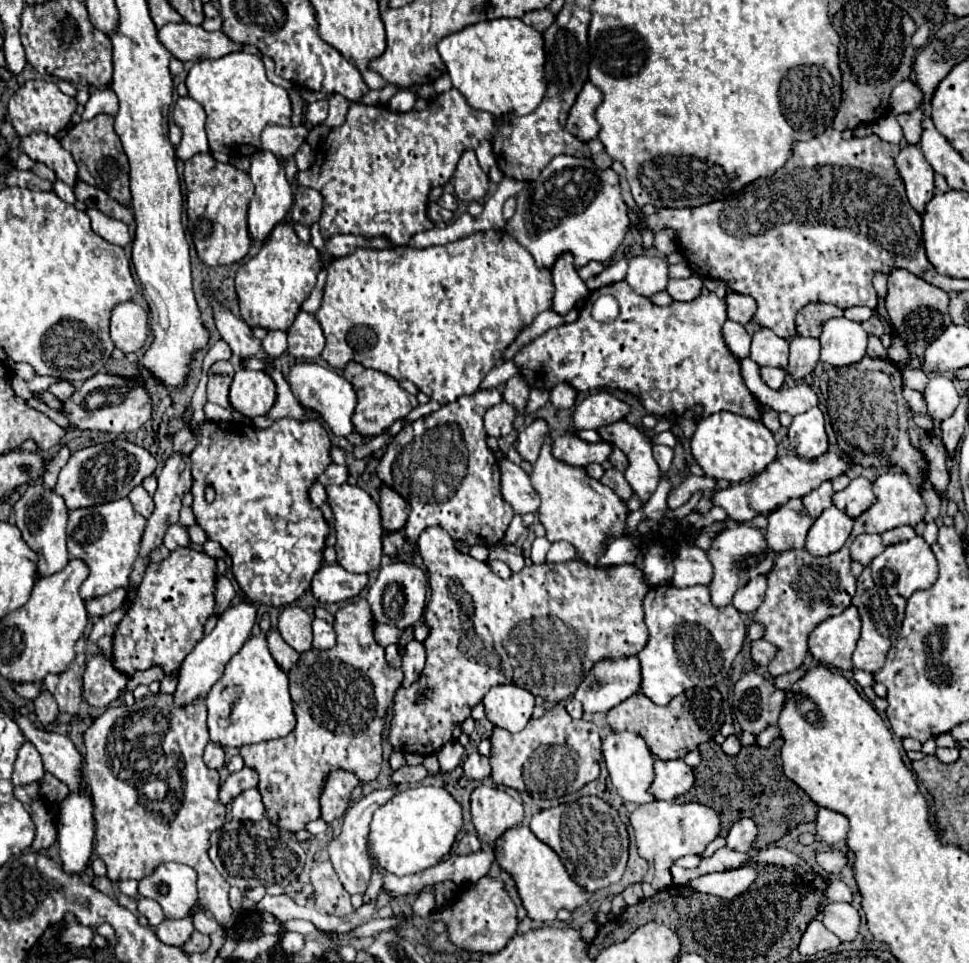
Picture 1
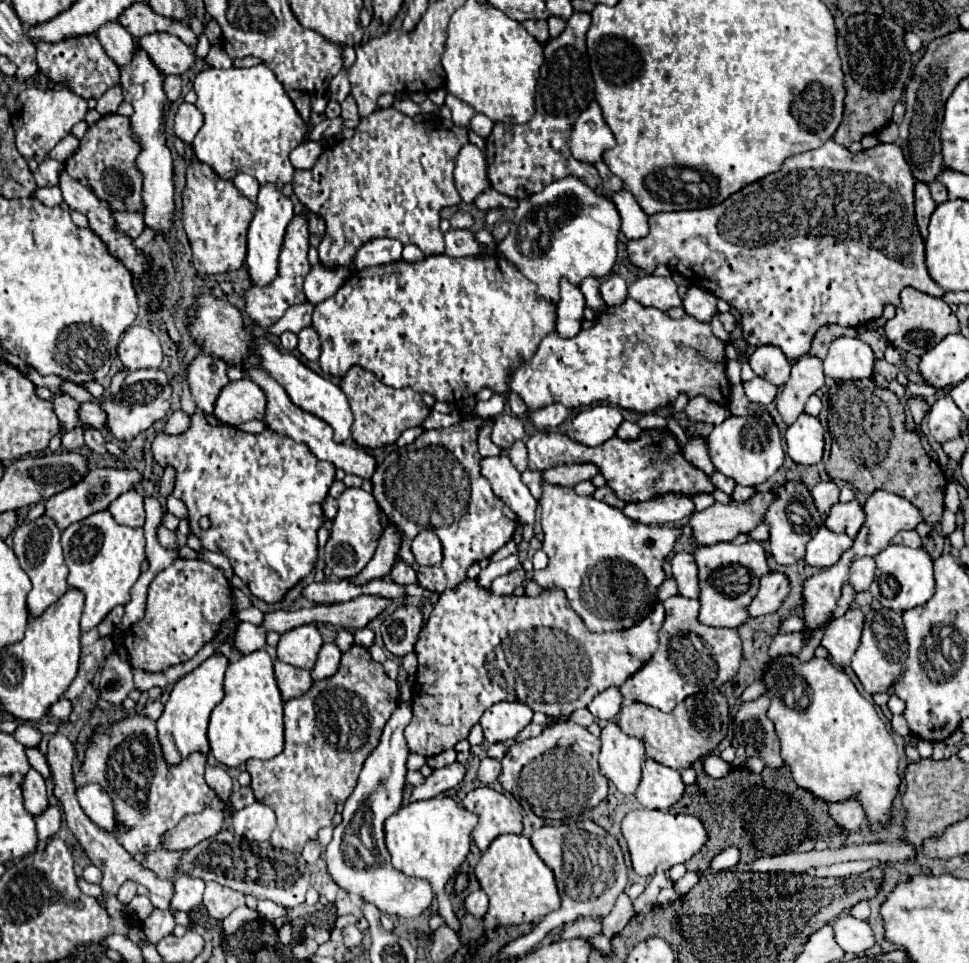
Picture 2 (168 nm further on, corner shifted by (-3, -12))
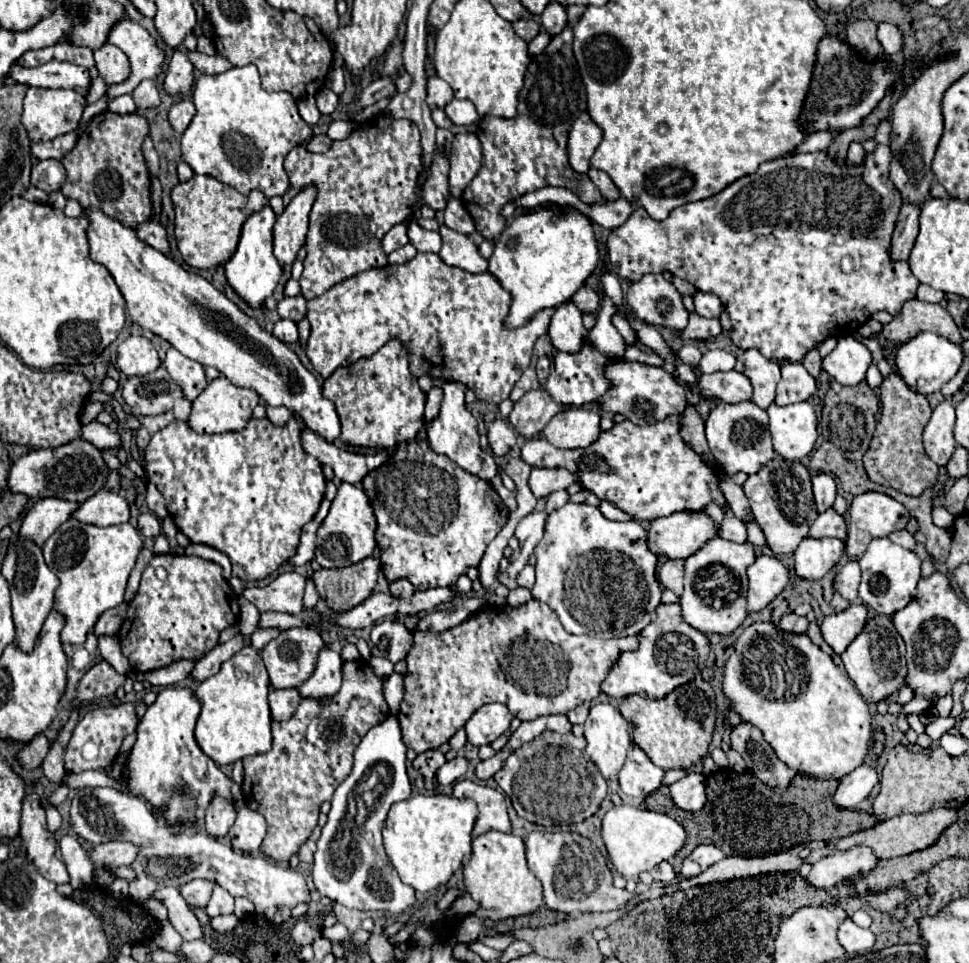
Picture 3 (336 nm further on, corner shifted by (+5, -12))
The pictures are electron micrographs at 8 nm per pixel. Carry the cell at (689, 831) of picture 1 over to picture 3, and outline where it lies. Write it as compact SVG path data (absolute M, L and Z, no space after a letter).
M617 806L611 808L603 818L603 840L615 870L623 878L637 878L641 872L653 870L663 860L669 860L683 848L685 838L687 832L677 820L643 808Z

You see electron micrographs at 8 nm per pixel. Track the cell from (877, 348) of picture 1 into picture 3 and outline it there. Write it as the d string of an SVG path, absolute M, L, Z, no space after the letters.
M895 372L883 378L881 392L881 420L877 424L869 452L863 456L865 470L875 484L887 484L907 496L919 496L925 488L937 482L939 466L923 450L923 428L931 416L929 402L923 394L907 388L903 378Z

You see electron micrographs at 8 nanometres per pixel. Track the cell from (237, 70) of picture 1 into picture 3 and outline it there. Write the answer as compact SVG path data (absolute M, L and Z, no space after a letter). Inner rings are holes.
M255 64L243 68L231 68L223 74L203 74L195 80L193 88L193 104L197 108L195 118L191 120L189 128L183 132L181 138L181 152L183 160L193 168L195 174L213 176L219 182L233 186L241 194L249 194L251 190L261 190L265 198L283 196L289 188L289 178L283 170L283 160L291 148L307 142L311 138L309 124L299 116L295 98L289 92L267 92L261 86L259 72ZM249 142L257 150L249 150ZM259 152L259 158L257 158Z

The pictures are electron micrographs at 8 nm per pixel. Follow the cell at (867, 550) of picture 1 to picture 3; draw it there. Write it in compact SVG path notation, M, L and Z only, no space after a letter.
M849 560L835 576L835 590L849 602L857 600L857 588L861 582L861 568L857 560Z

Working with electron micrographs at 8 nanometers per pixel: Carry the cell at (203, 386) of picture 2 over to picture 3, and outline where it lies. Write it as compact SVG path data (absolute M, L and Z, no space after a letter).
M169 348L167 350L167 358L163 362L163 366L167 368L169 376L177 382L177 386L183 390L187 400L195 400L209 384L209 378L205 376L205 368L197 362L191 360L187 356L183 356L179 350Z

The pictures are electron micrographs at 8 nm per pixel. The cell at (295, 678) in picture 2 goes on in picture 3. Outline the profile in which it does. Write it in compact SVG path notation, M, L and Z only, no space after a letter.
M269 688L269 706L275 720L287 720L295 712L301 694L297 688Z

